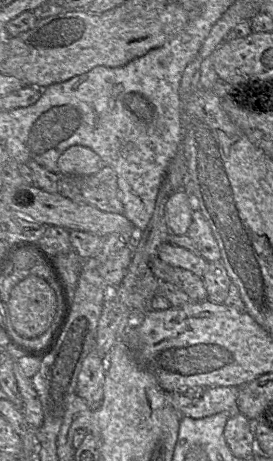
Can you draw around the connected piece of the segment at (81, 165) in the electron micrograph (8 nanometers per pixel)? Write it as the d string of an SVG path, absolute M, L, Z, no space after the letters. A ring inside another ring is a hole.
M75 145L62 153L57 166L60 175L86 176L99 172L106 164L90 148Z

